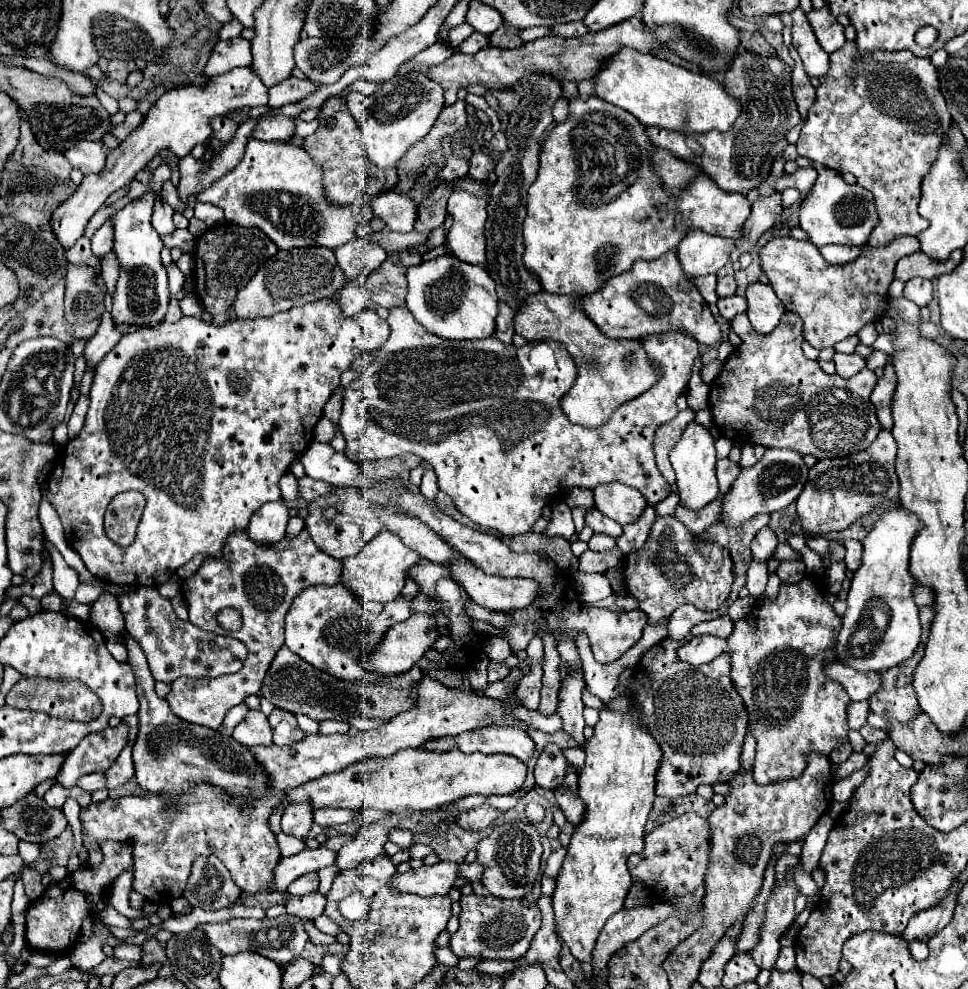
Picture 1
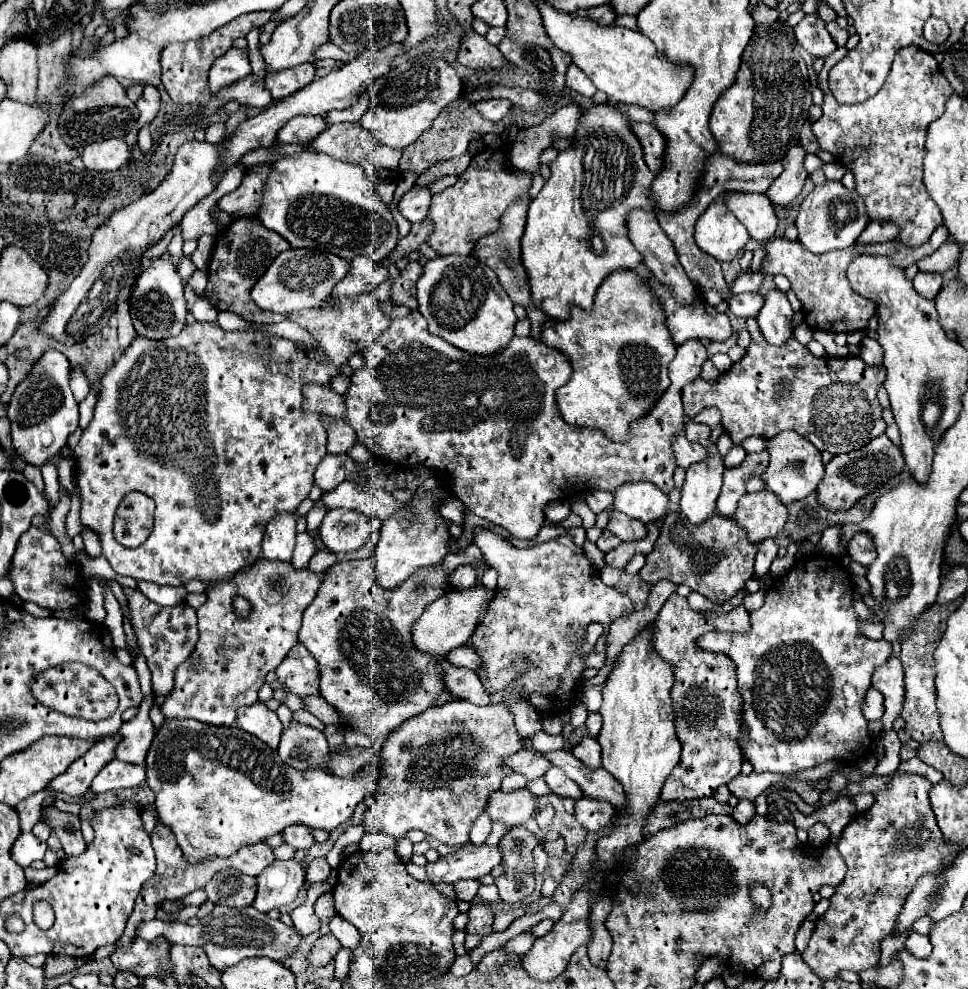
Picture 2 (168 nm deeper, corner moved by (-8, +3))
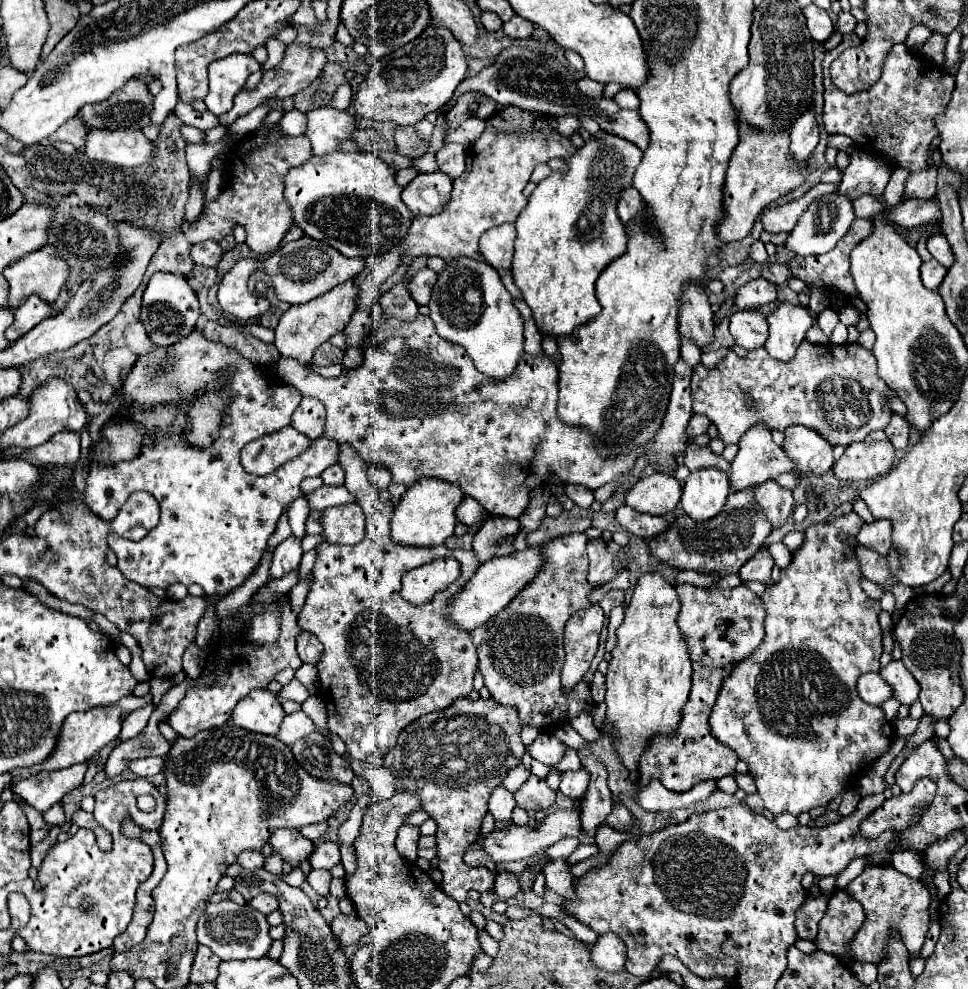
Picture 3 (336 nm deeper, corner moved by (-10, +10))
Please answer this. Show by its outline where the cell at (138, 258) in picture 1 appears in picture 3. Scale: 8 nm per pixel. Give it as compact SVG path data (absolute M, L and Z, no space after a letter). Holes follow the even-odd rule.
M171 272L153 274L143 294L143 306L141 306L141 324L145 326L149 338L157 346L177 344L181 338L189 336L195 330L197 320L199 320L199 302L187 278Z

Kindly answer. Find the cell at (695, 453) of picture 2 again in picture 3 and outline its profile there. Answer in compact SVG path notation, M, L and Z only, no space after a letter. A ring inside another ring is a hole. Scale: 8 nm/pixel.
M691 444L685 452L685 466L689 470L717 468L717 470L723 470L725 474L729 474L729 468L731 468L731 464L723 456L713 454L707 446L695 446L695 444Z

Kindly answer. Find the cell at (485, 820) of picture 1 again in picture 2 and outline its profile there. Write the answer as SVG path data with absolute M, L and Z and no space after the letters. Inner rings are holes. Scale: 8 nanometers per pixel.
M519 789L513 793L495 791L495 795L491 795L487 805L491 821L501 821L509 827L523 825L527 819L535 817L537 811L539 811L537 797L527 789Z

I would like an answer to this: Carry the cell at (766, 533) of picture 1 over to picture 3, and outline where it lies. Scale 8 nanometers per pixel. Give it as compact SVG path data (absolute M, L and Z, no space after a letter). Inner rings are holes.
M761 548L753 558L749 558L741 570L739 576L743 582L747 580L757 580L757 582L769 582L771 578L771 568L773 568L773 558L767 554L765 548Z

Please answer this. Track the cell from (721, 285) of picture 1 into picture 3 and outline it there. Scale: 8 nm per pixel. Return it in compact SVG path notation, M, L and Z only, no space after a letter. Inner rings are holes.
M767 262L763 268L761 268L761 276L767 280L771 280L773 284L787 284L789 278L793 276L791 274L791 268L787 264L777 264L777 262Z

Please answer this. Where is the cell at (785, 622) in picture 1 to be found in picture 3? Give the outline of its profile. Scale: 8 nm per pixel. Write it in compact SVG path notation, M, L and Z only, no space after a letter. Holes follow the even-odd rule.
M849 512L849 514L843 514L843 516L837 516L833 522L821 522L821 524L813 524L805 530L805 540L803 544L793 552L793 558L791 558L791 564L787 568L781 570L781 578L777 584L769 586L769 590L763 594L763 602L765 602L765 610L767 610L767 620L765 620L765 638L761 642L761 646L743 662L737 662L733 671L721 684L721 690L719 690L719 696L717 696L717 702L713 706L713 712L711 712L711 718L709 718L709 726L711 726L711 734L727 744L729 748L733 748L737 752L737 756L747 762L749 766L749 772L751 776L755 778L755 784L757 784L757 792L759 796L765 800L765 808L769 812L773 812L775 816L777 814L793 814L793 816L799 816L803 812L809 812L811 808L815 806L827 806L843 788L849 788L853 778L857 778L859 774L859 762L861 764L869 764L869 762L875 762L877 758L881 758L891 740L893 740L893 726L885 720L885 714L879 706L871 706L867 702L863 702L855 690L855 682L859 678L859 674L865 674L865 672L879 672L879 658L883 654L881 650L881 628L879 628L879 622L877 622L877 614L881 612L881 606L877 600L871 600L865 590L861 588L861 568L859 568L859 560L857 560L857 554L855 554L855 548L845 544L841 540L841 536L857 536L857 532L861 530L865 522L861 520L861 516L857 516L855 512Z

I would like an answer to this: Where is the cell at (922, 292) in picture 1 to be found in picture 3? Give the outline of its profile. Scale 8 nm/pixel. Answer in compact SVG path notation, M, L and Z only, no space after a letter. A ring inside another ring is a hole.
M937 260L923 262L923 266L921 266L921 280L923 280L925 288L929 288L929 290L937 290L939 284L943 282L945 274L947 274L947 268L943 268Z

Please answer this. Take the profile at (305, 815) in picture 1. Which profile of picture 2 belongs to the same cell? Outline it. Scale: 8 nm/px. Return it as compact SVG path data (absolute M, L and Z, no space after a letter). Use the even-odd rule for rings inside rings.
M307 825L285 827L283 835L285 835L285 843L293 845L295 849L309 849L315 843L313 833L311 833L311 827L307 827Z

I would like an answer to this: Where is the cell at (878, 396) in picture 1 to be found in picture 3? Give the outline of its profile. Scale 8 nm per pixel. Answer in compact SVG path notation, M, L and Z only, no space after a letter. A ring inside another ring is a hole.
M893 414L889 426L885 428L885 434L889 436L889 440L891 440L895 450L905 450L907 440L909 440L909 424L907 424L907 420L903 420L901 416Z

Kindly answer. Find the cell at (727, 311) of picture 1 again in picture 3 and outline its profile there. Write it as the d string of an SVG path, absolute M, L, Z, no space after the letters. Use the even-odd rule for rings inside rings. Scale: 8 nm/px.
M757 278L757 280L747 282L745 286L737 288L735 306L743 308L743 310L753 310L753 308L761 308L765 304L771 304L775 300L777 300L777 284L773 284L765 278Z

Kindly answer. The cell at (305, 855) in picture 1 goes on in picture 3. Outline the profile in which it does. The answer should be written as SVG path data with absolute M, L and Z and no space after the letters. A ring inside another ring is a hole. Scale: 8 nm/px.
M259 894L259 896L255 896L255 898L249 900L249 906L267 916L267 914L271 914L271 912L277 910L277 898L269 896L269 894Z

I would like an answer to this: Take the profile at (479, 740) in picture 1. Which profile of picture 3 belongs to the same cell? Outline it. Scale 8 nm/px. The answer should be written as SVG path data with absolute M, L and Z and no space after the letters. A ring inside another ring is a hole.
M653 780L647 786L637 786L635 800L641 808L649 812L661 812L661 810L671 812L675 808L687 808L699 800L707 800L715 790L717 790L717 780L705 780L703 784L697 784L687 792L671 792L657 780Z

